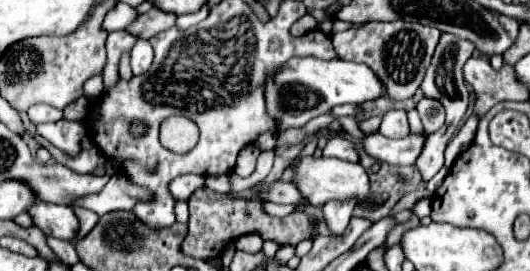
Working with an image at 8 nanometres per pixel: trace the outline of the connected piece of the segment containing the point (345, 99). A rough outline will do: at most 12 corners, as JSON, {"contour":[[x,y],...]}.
{"contour":[[292,59],[266,85],[280,131],[386,95],[368,65]]}

